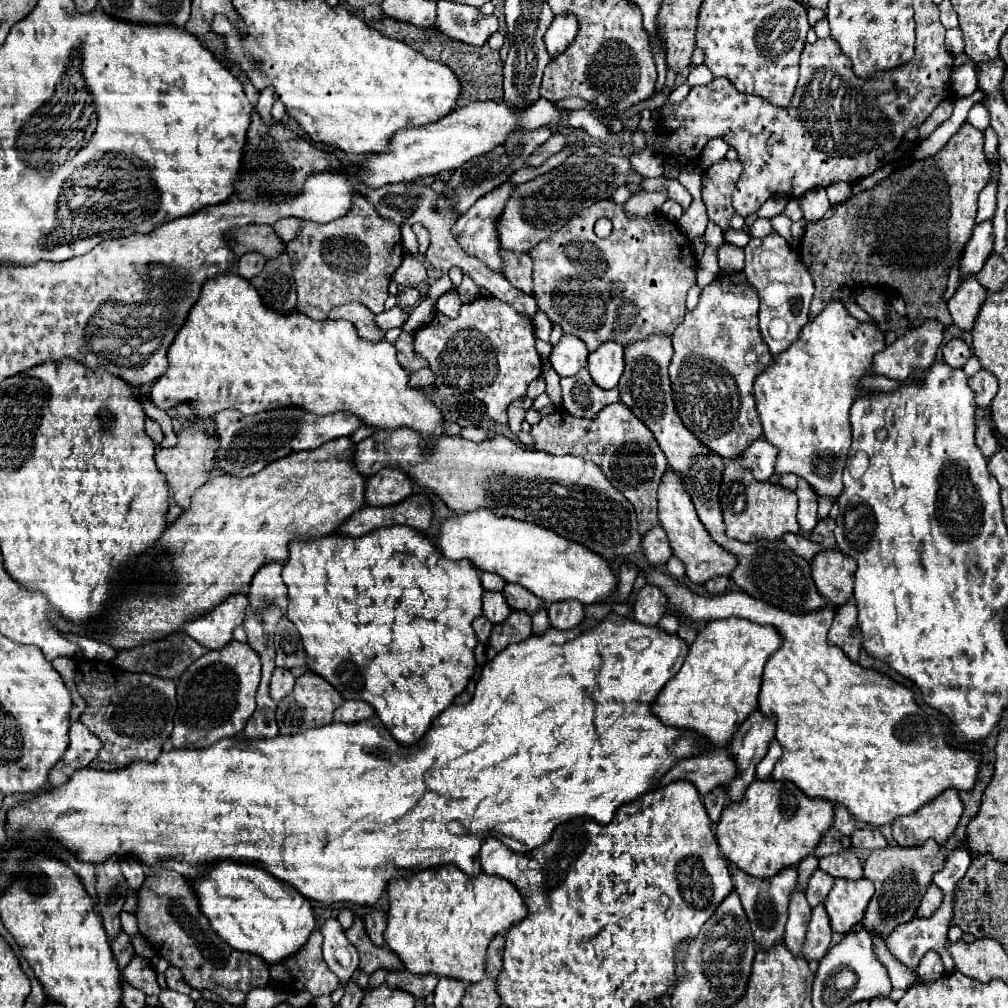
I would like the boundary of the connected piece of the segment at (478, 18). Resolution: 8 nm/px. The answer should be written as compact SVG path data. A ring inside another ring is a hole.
M439 1L435 25L445 35L451 35L451 39L459 39L471 45L483 45L497 31L499 21L495 15L479 13L479 9L475 7Z

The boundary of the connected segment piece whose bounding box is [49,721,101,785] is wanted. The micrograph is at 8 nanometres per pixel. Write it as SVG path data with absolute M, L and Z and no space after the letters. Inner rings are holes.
M81 721L71 723L69 737L71 737L69 749L65 751L65 755L57 761L57 765L49 773L51 785L65 783L73 775L73 771L87 767L101 749L101 741Z

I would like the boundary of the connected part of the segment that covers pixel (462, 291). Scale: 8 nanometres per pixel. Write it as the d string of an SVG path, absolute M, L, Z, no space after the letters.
M464 276L461 285L458 288L461 300L464 303L474 301L479 298L479 288L475 285L471 277Z

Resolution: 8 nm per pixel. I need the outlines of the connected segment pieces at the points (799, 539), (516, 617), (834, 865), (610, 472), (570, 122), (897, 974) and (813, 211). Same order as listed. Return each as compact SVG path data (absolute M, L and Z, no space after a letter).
M787 533L785 537L783 537L783 541L787 543L787 547L795 553L795 555L799 555L799 557L803 557L805 561L811 561L819 551L821 551L821 547L817 545L817 543L813 543L813 541L809 541L807 537L803 537L803 535L793 535L793 533Z
M513 611L507 619L507 623L495 625L491 639L487 643L487 659L493 659L497 653L501 653L511 643L521 643L529 639L531 633L531 617L521 611Z
M847 849L839 855L829 855L819 859L819 869L829 873L831 877L839 879L861 879L863 877L863 865L859 857L853 853L853 849Z
M621 401L603 409L597 419L579 419L567 415L563 409L551 415L543 415L543 419L533 425L531 435L535 437L537 451L551 455L575 455L599 465L603 475L611 479L611 485L617 487L633 503L641 535L659 525L657 489L663 473L667 471L667 459L651 431Z
M585 109L567 111L567 113L565 113L565 119L567 119L567 127L583 129L583 131L587 131L591 137L601 139L601 141L607 141L607 143L611 143L611 145L617 145L617 143L619 143L619 135L617 135L617 133L609 133L607 127L605 127L595 115L591 115L591 113L585 111Z
M873 935L873 943L875 943L875 953L879 955L879 959L883 961L883 965L889 971L891 983L895 989L907 989L915 983L915 975L911 975L911 971L907 971L907 967L899 967L899 963L895 963L895 959L891 959L891 953L885 947L885 941L879 935Z
M813 189L813 191L805 193L803 197L797 197L797 201L801 205L805 221L819 221L825 215L825 211L831 207L831 203L825 195L825 189Z

